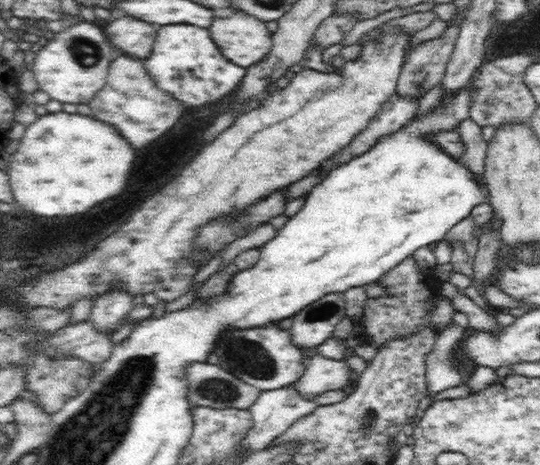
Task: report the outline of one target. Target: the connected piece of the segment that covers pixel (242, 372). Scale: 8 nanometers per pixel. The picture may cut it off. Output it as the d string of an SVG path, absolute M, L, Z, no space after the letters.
M279 321L270 322L265 326L246 328L245 330L232 330L222 332L215 347L210 354L210 361L214 361L214 357L219 359L219 366L222 369L227 369L234 374L238 379L257 387L261 391L272 391L287 385L294 384L298 381L302 374L306 371L306 359L304 351L292 342L292 334L290 330L285 330L278 326Z

